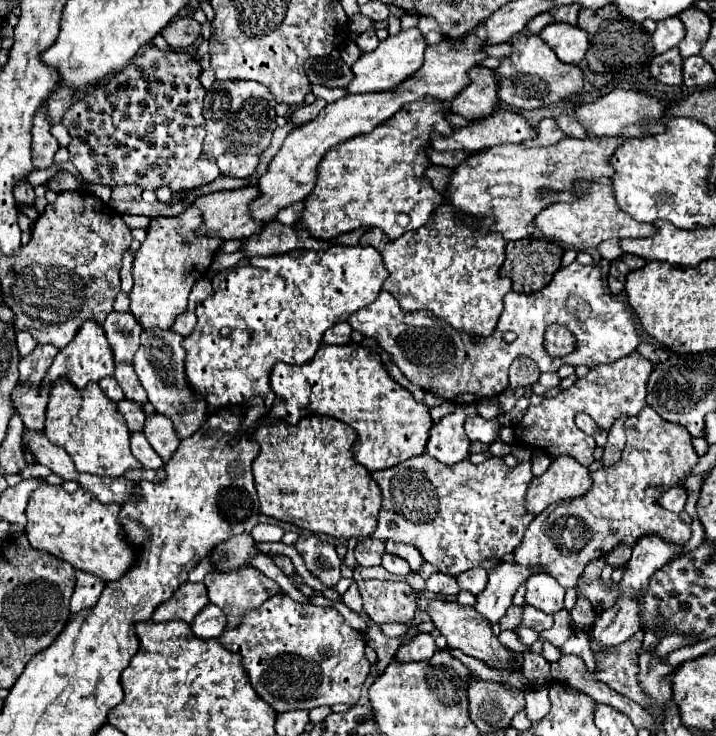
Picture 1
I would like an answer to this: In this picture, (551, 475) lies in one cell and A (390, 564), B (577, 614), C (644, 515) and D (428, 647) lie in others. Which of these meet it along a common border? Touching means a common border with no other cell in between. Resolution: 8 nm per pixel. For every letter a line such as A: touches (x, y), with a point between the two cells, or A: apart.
A: apart
B: apart
C: touches (569, 499)
D: apart

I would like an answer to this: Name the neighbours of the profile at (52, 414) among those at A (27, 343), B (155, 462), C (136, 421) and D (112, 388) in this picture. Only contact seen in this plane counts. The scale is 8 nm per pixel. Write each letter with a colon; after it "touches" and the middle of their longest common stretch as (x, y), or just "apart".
A: apart
B: touches (133, 453)
C: touches (123, 418)
D: touches (105, 394)

